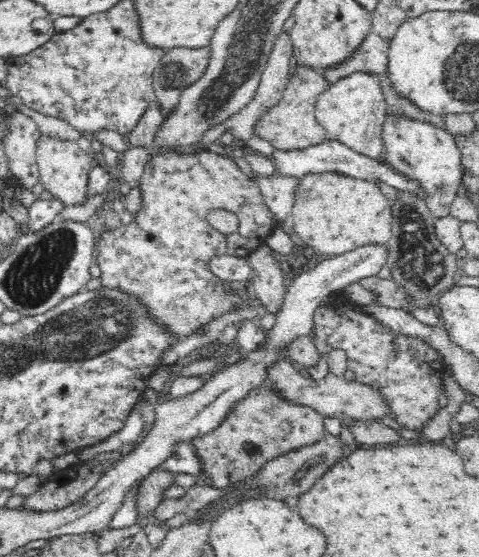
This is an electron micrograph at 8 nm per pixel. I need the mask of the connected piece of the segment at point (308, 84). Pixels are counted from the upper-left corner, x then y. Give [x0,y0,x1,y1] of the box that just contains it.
[254,63,331,150]

